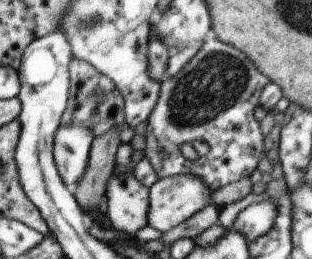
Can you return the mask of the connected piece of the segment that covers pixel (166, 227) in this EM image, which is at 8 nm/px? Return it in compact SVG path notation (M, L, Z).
M180 174L157 179L150 186L150 210L148 226L156 228L158 232L165 233L172 230L174 226L192 216L195 212L212 206L212 190L204 186L204 182L198 176L192 174Z

